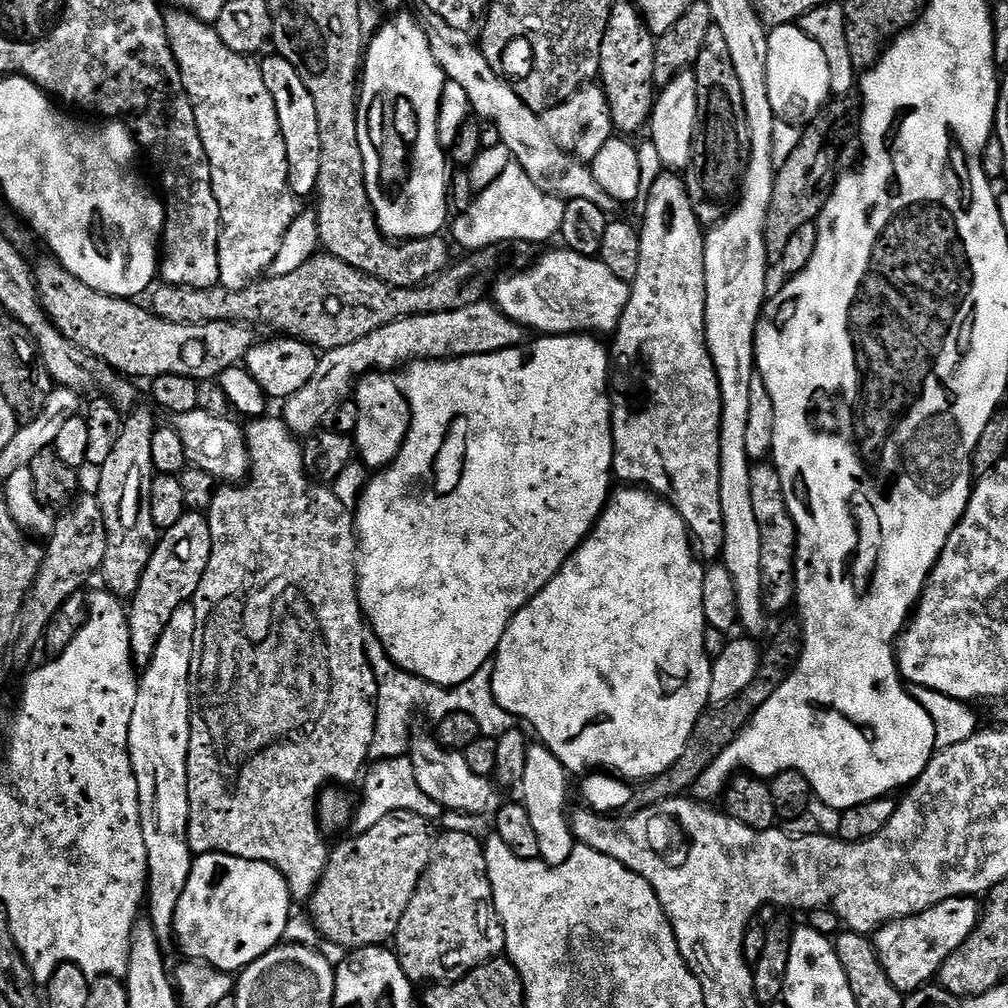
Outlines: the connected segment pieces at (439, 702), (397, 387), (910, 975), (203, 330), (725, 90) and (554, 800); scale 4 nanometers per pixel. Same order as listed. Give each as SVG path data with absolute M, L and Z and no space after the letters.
M369 635L365 639L364 649L376 679L376 725L371 755L373 761L393 760L399 756L409 755L410 741L414 735L412 715L415 712L425 712L432 722L444 720L455 712L468 714L478 722L478 730L484 738L495 738L506 734L506 730L517 727L516 717L502 710L502 706L498 706L494 698L491 663L484 664L482 670L474 674L474 678L466 678L466 682L453 688L443 688L402 671L386 654L382 642L378 642L376 636Z
M373 370L356 381L356 434L354 433L355 455L369 470L388 467L402 450L408 427L412 424L412 411L404 389L395 375Z
M955 896L941 904L930 906L930 910L917 916L901 920L889 920L874 933L876 953L886 970L886 978L894 982L900 992L911 994L937 979L940 967L970 938L980 921L981 905L970 896Z
M47 258L34 268L36 291L40 305L45 314L52 320L63 336L74 342L82 351L96 357L101 365L108 364L113 373L125 378L135 378L137 381L151 382L162 374L182 374L186 378L197 382L204 380L215 381L222 373L237 367L248 355L252 345L257 343L253 329L246 324L231 324L230 322L206 322L205 324L179 324L166 322L155 316L147 307L139 308L139 303L123 296L107 296L74 278L64 267L57 264L55 259Z
M712 27L706 34L706 42L702 42L702 54L698 54L694 65L698 82L698 121L702 127L692 139L690 162L682 179L688 188L690 206L694 206L694 214L701 225L719 224L728 217L740 194L744 183L744 171L748 165L750 154L750 130L746 126L746 110L742 102L742 86L738 86L738 73L734 71L734 61L730 59L730 49L722 30Z
M539 742L529 743L526 750L526 774L522 774L519 791L524 792L522 803L530 814L530 823L538 833L540 859L545 864L566 862L566 858L570 858L577 845L568 813L568 779L568 769L562 766L562 762L558 762L558 758L554 758L554 754L546 745Z

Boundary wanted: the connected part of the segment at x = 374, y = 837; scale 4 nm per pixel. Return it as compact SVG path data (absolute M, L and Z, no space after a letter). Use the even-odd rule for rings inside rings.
M416 810L391 812L382 822L370 826L370 830L331 849L326 870L310 901L310 919L324 937L346 950L384 946L395 937L398 922L402 922L402 914L406 914L406 906L410 906L410 898L430 862L434 831L428 823L429 817Z

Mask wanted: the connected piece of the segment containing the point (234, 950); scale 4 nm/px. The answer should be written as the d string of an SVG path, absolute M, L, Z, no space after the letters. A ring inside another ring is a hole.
M221 852L196 856L186 890L182 890L182 898L178 898L178 910L174 910L174 940L177 945L180 943L187 959L200 960L229 974L239 974L284 940L284 931L294 912L292 907L294 901L286 878L274 866Z

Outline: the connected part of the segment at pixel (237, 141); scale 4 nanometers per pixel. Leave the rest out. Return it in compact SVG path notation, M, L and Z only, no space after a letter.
M172 10L165 15L164 25L180 71L182 86L192 103L206 158L210 162L214 198L218 198L219 287L226 290L242 290L260 280L267 273L270 264L278 258L283 238L286 237L286 232L298 213L298 200L293 196L288 181L286 142L278 126L278 110L274 110L274 98L270 98L270 90L266 90L266 82L262 82L259 63L243 52L230 50L230 46L222 42L211 23L191 16L189 12Z

